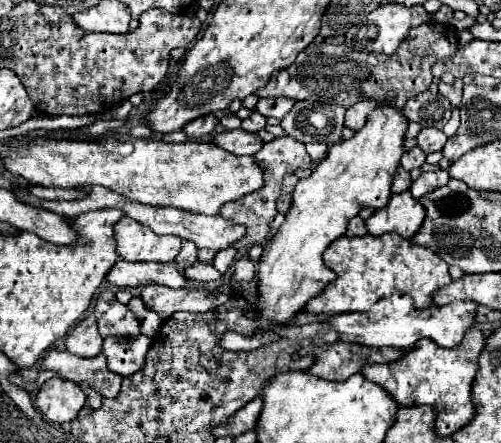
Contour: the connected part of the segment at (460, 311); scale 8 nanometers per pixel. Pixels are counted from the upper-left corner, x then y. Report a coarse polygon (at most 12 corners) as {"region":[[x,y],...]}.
{"region":[[406,293],[328,319],[340,341],[410,349],[460,343],[476,303],[416,309]]}

